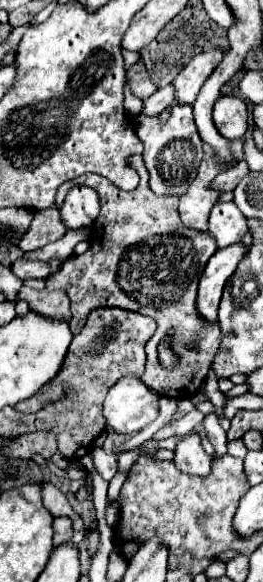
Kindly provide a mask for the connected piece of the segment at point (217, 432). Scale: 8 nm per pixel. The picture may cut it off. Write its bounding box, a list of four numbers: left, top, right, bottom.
[203,412,227,458]

